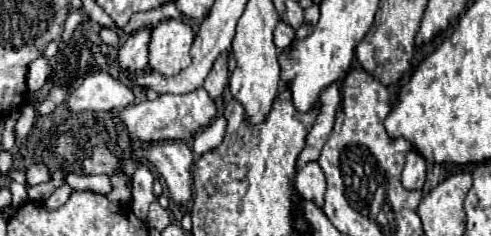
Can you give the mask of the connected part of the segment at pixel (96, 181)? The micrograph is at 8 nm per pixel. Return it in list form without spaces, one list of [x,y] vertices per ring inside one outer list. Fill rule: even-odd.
[[[68,174],[66,182],[76,188],[76,190],[90,190],[96,194],[108,194],[112,190],[110,186],[110,178],[108,176],[76,176],[76,174]]]

